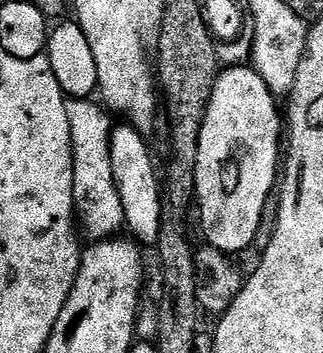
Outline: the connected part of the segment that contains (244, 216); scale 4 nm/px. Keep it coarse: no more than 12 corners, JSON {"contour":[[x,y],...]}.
{"contour":[[249,66],[218,75],[195,216],[226,254],[253,244],[279,180],[278,101]]}

